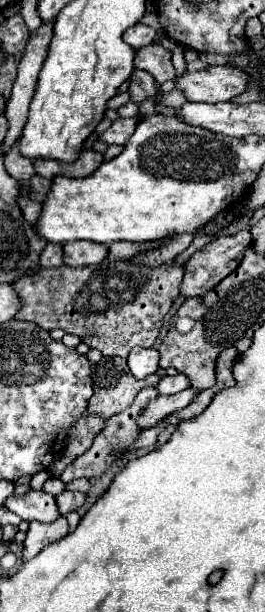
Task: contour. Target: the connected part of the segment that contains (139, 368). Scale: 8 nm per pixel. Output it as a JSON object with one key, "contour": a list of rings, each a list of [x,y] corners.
{"contour":[[[135,347],[129,357],[127,363],[131,367],[131,373],[137,379],[143,379],[151,373],[155,373],[159,369],[159,353],[157,349],[143,349],[143,347]]]}

